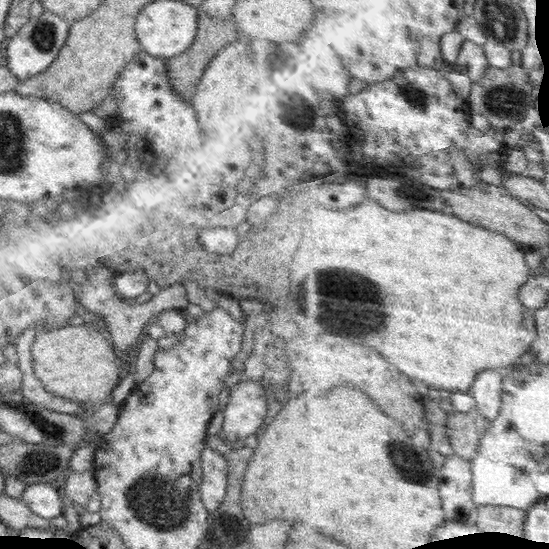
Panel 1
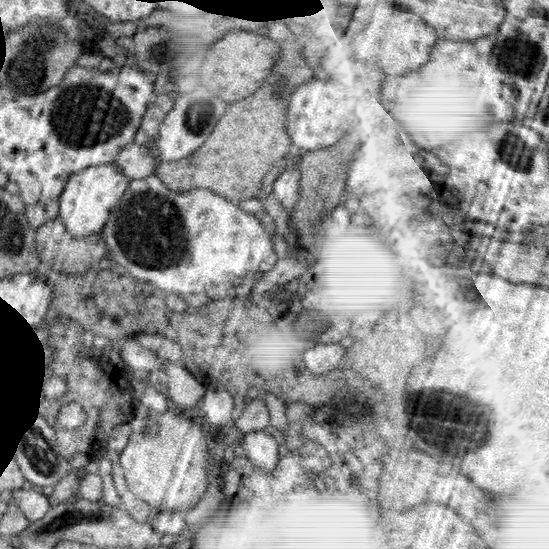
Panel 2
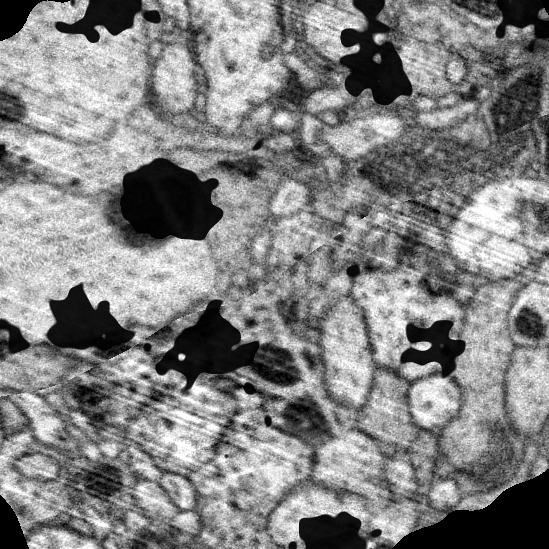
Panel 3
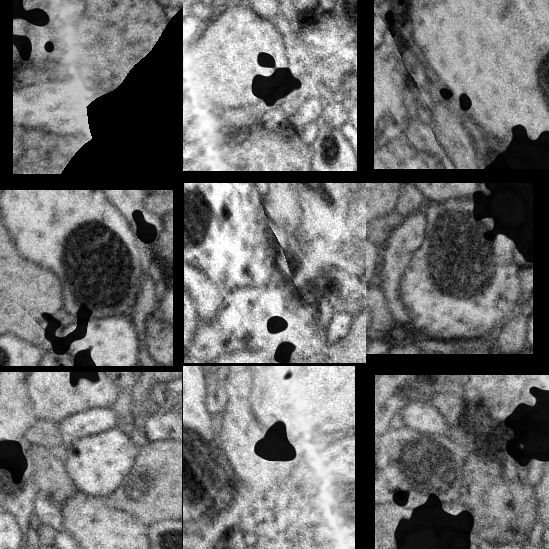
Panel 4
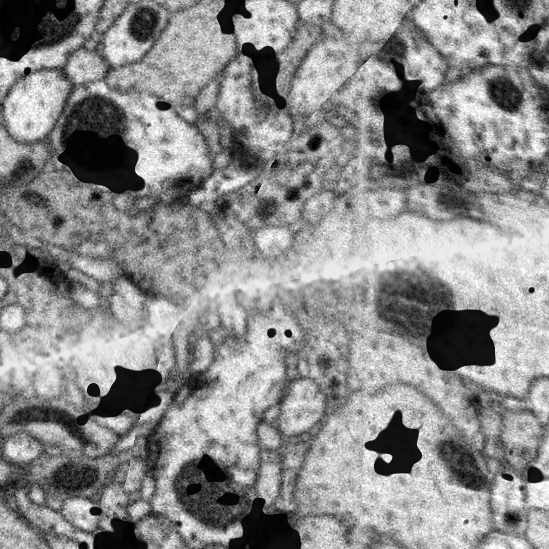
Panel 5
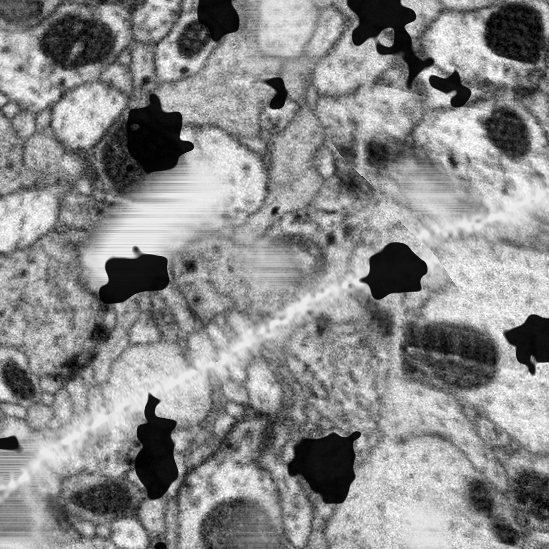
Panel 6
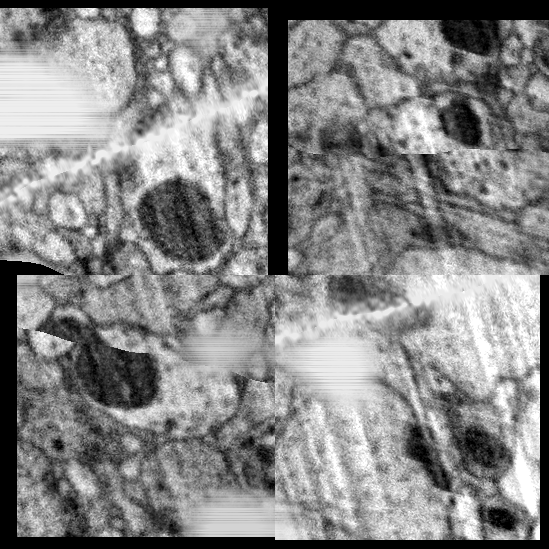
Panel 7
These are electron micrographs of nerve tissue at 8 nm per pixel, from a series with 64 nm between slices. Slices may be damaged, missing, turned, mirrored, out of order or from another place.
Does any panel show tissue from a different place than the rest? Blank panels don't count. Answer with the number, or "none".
none

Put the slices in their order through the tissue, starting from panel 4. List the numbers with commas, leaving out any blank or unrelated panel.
4, 6, 7, 2, 5, 1, 3

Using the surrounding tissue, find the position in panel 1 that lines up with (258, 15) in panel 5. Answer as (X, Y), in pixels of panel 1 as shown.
(163, 17)

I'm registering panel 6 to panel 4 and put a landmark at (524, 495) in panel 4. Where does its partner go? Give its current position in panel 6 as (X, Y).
(206, 299)

